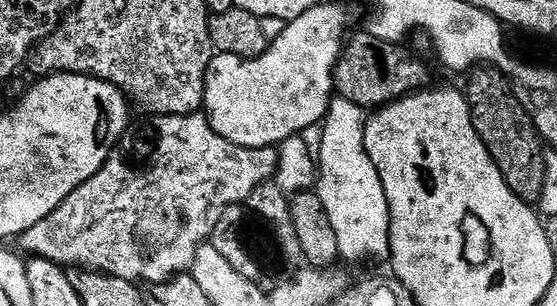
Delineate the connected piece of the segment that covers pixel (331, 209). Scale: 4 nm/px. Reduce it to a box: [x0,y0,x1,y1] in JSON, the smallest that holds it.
[317,96,391,262]

